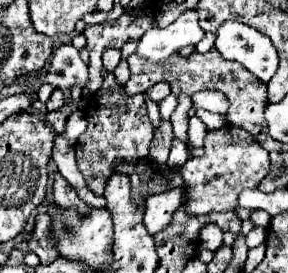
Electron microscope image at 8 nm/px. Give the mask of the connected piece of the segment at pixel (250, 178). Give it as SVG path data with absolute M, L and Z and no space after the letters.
M224 126L208 132L204 138L206 154L202 158L190 158L182 168L186 184L186 202L182 208L186 214L208 214L220 210L234 210L238 206L238 194L244 188L256 188L270 170L268 152L252 140L252 136L236 126Z

